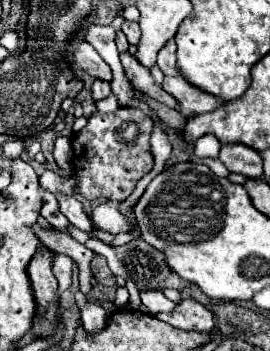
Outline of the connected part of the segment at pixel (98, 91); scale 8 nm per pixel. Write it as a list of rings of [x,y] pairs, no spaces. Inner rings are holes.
[[[95,80],[91,90],[93,90],[93,100],[101,100],[101,98],[107,98],[111,94],[111,84],[107,84],[103,80]]]

